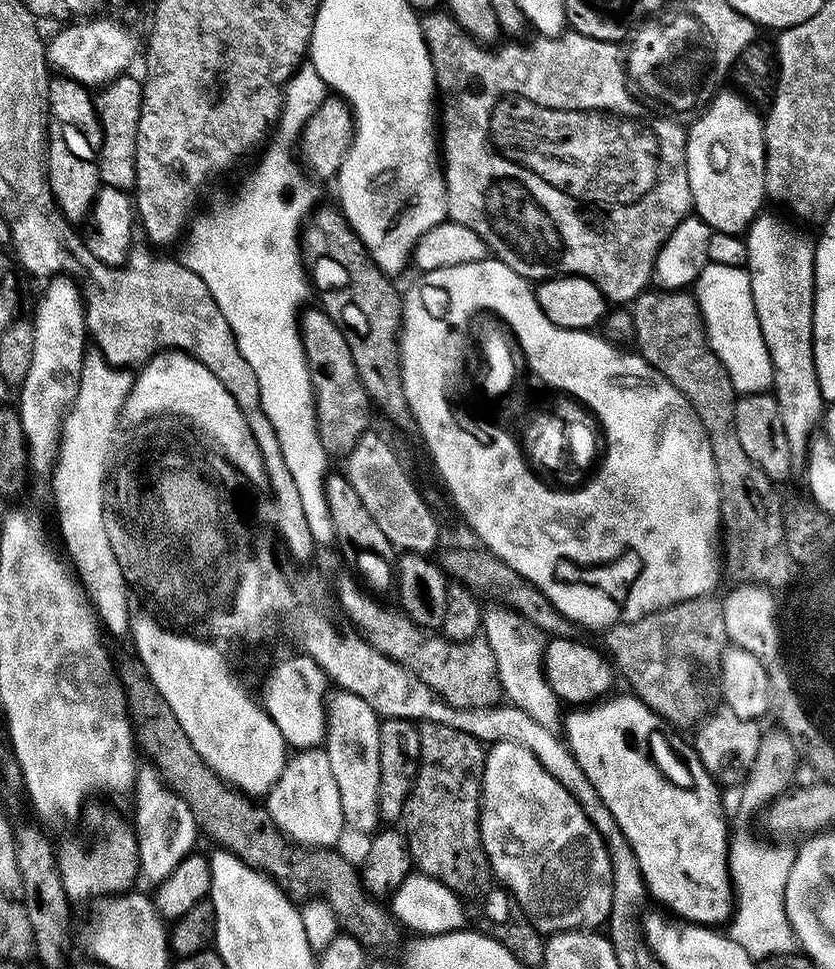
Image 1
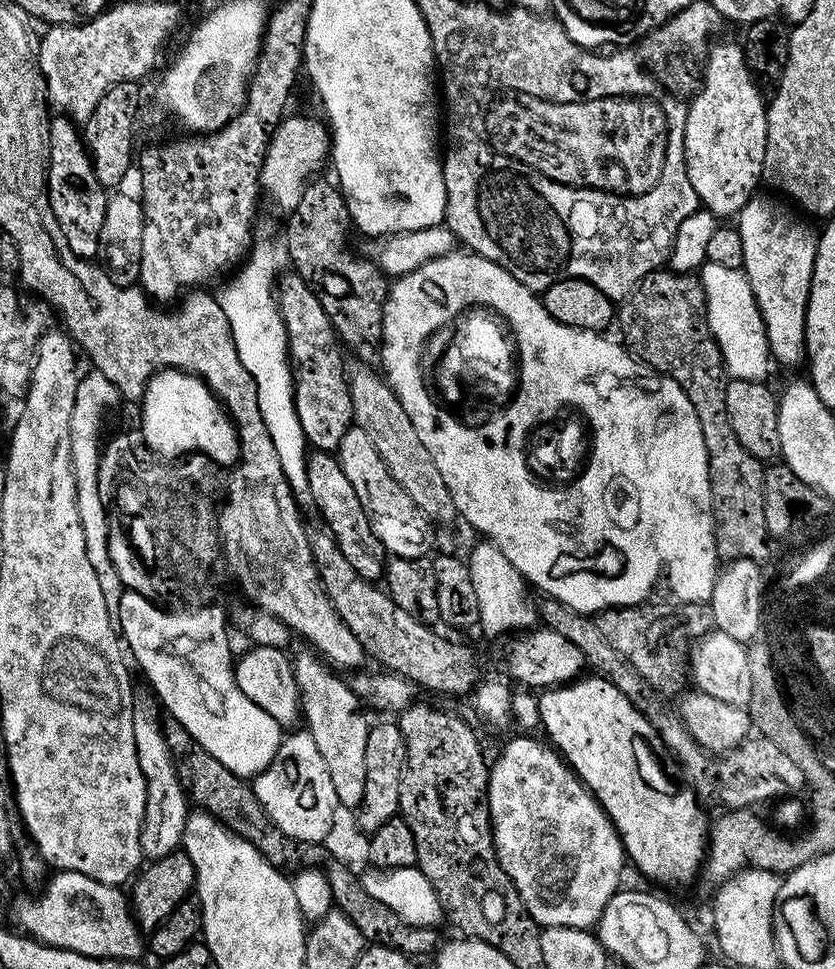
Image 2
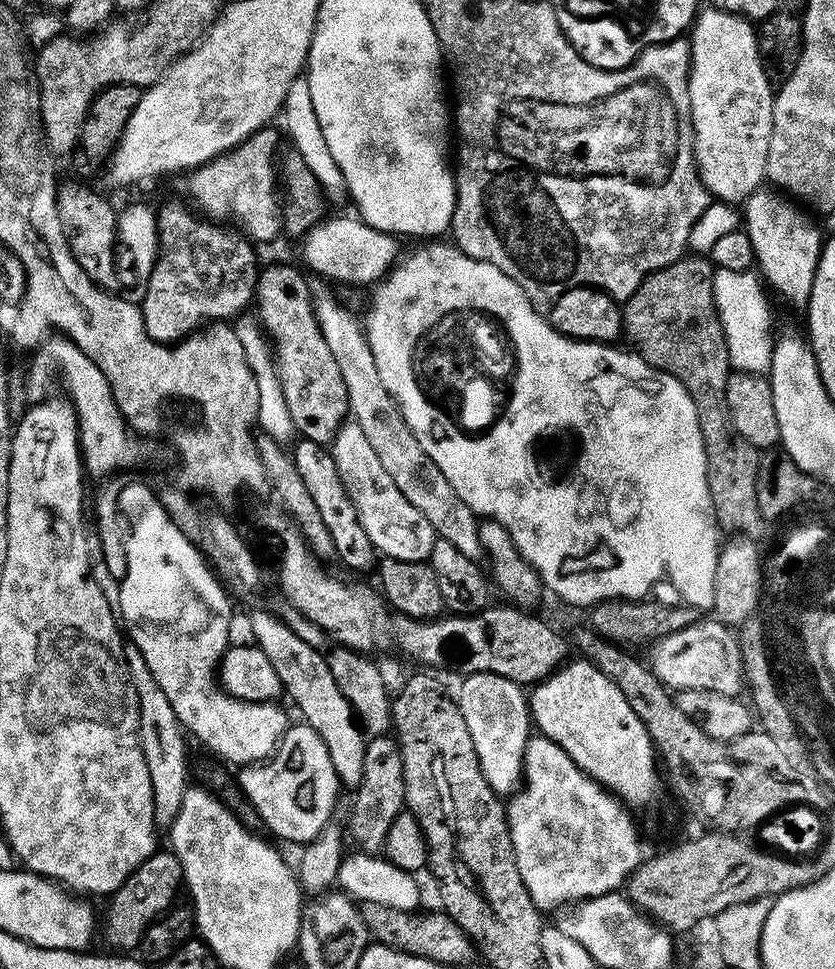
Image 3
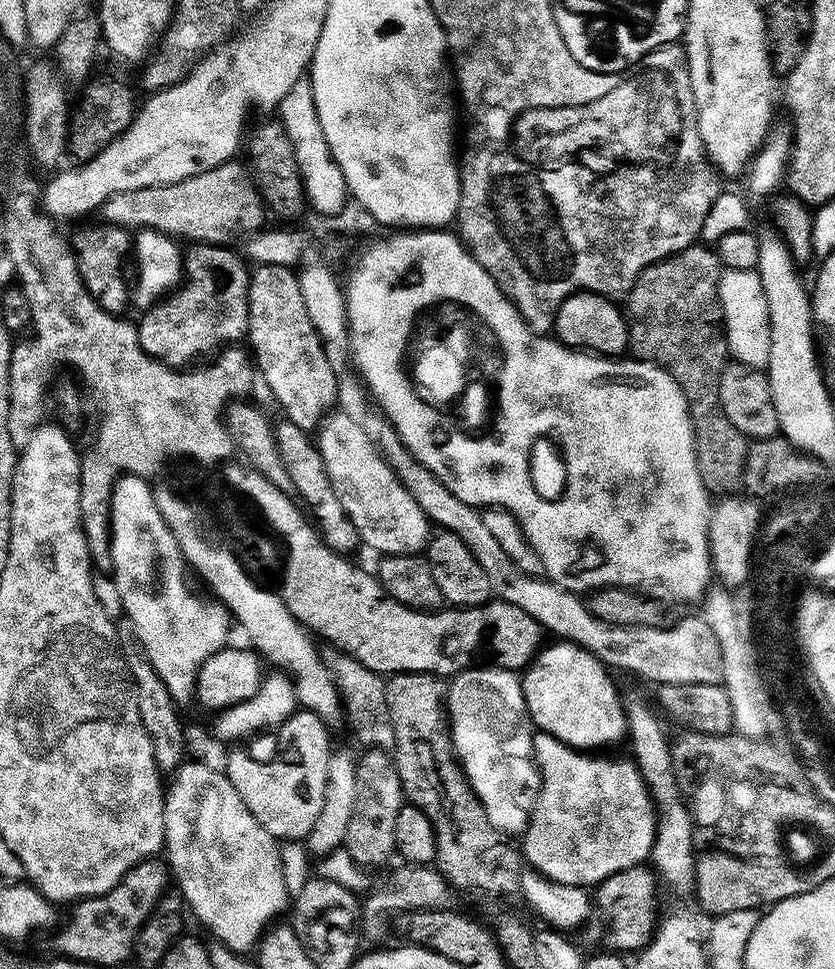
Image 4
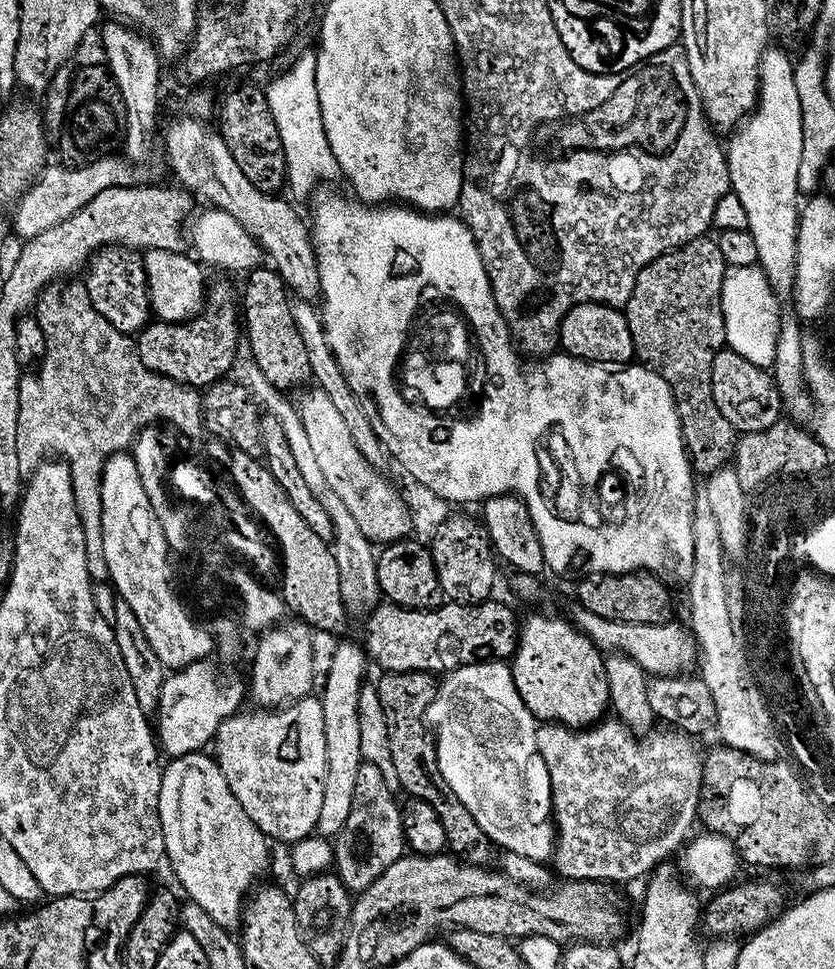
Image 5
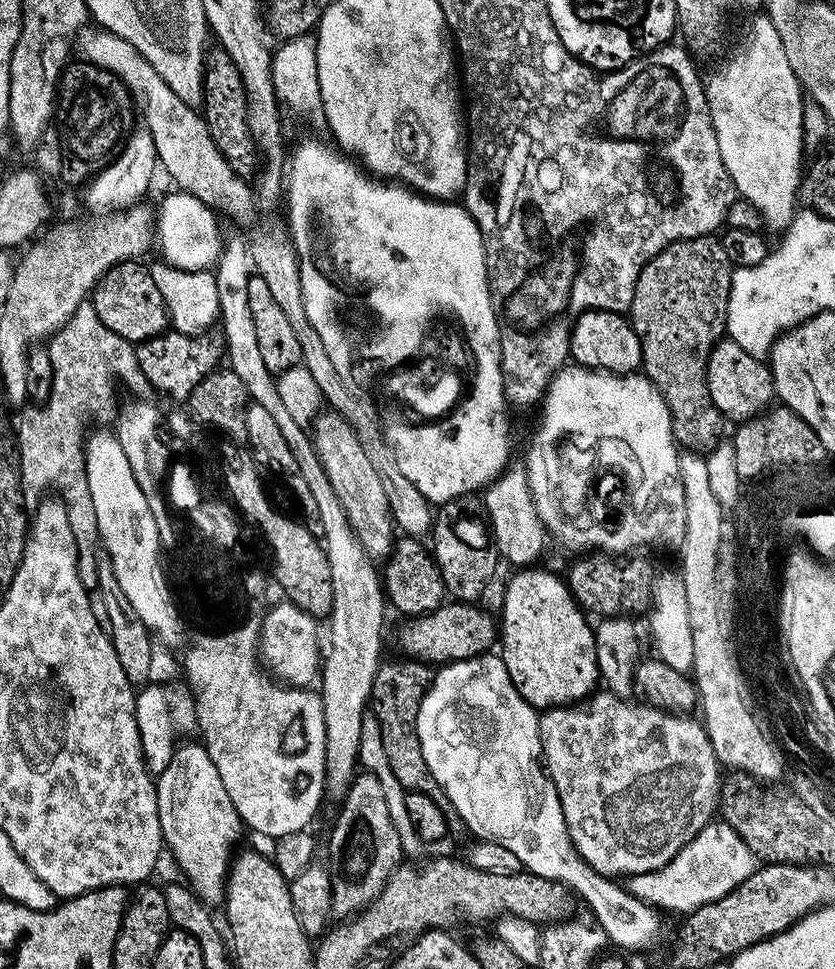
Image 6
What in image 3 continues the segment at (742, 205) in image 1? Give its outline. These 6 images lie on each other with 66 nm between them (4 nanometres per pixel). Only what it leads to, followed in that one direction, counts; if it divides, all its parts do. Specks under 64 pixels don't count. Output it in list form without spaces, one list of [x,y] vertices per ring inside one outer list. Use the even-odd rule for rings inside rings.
[[[715,6],[701,7],[690,29],[690,49],[690,139],[692,152],[696,155],[696,172],[709,197],[736,206],[747,200],[766,180],[774,86],[766,78],[766,70],[760,61],[753,21],[737,16],[735,12],[725,12]]]

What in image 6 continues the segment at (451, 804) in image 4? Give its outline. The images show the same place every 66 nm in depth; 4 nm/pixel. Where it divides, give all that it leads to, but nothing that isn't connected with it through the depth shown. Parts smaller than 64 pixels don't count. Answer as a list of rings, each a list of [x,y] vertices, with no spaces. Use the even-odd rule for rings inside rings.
[[[399,658],[393,664],[381,663],[374,676],[370,710],[378,718],[378,726],[382,726],[382,743],[386,745],[386,755],[390,767],[402,782],[404,789],[410,792],[430,794],[434,802],[444,806],[448,804],[446,794],[437,786],[434,774],[430,774],[430,766],[426,766],[426,758],[422,758],[422,746],[416,733],[416,719],[422,698],[432,683],[433,669],[423,662],[411,658]]]

